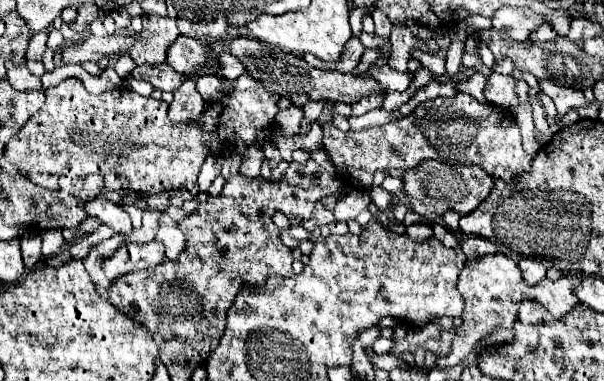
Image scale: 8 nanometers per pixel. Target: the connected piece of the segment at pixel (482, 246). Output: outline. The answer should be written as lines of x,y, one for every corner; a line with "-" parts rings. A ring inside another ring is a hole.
466,237
462,241
462,251
468,259
472,259
472,257
486,255
486,253
496,253
496,245
490,243
488,239
482,239
482,237

